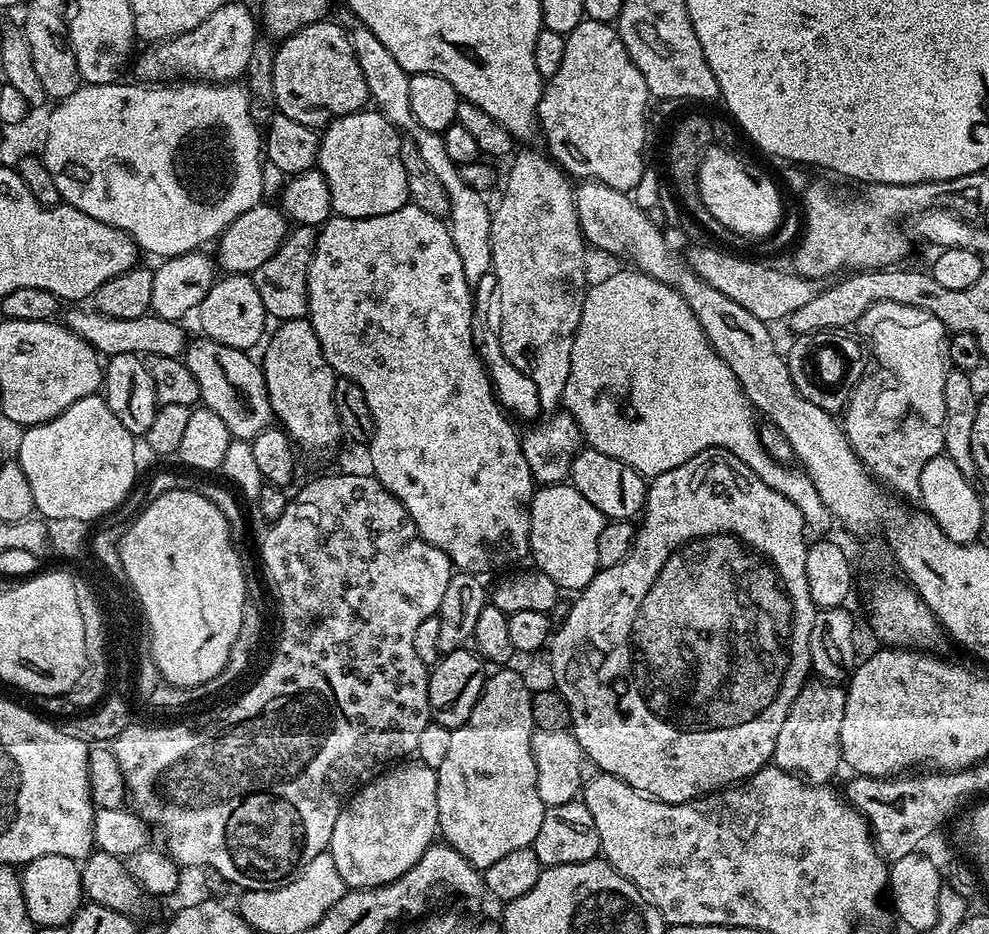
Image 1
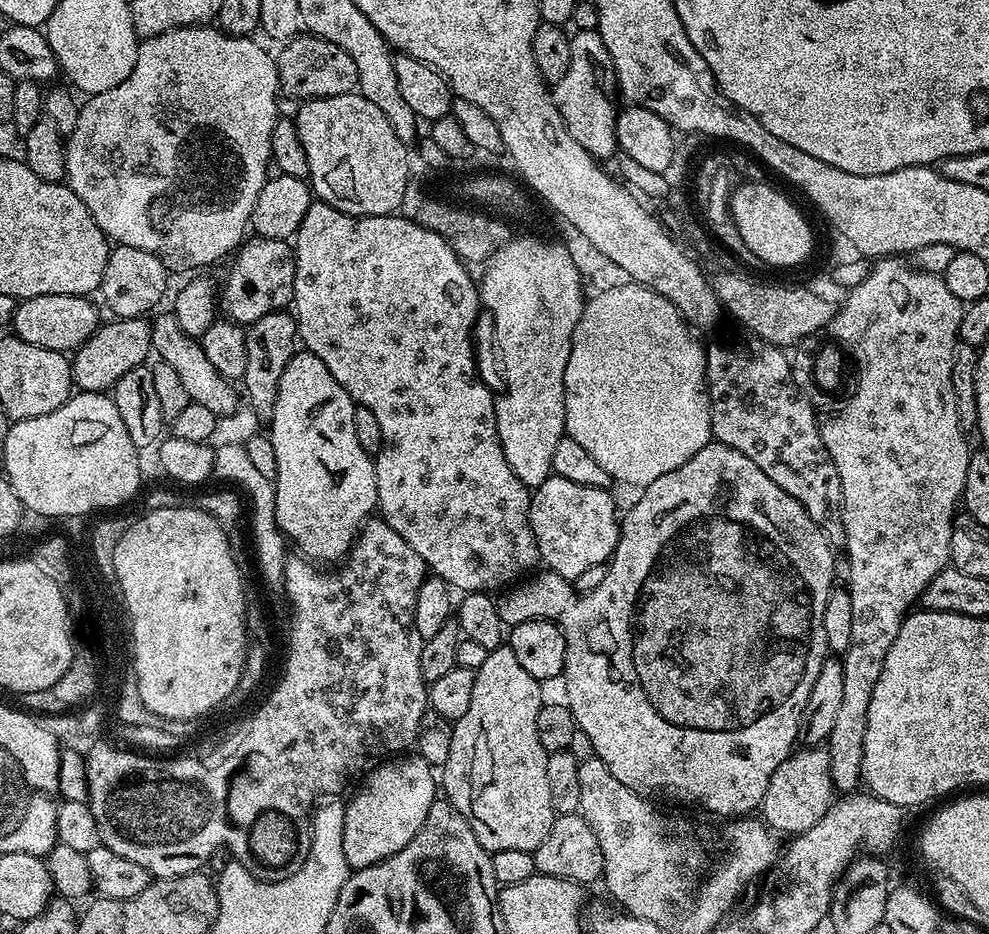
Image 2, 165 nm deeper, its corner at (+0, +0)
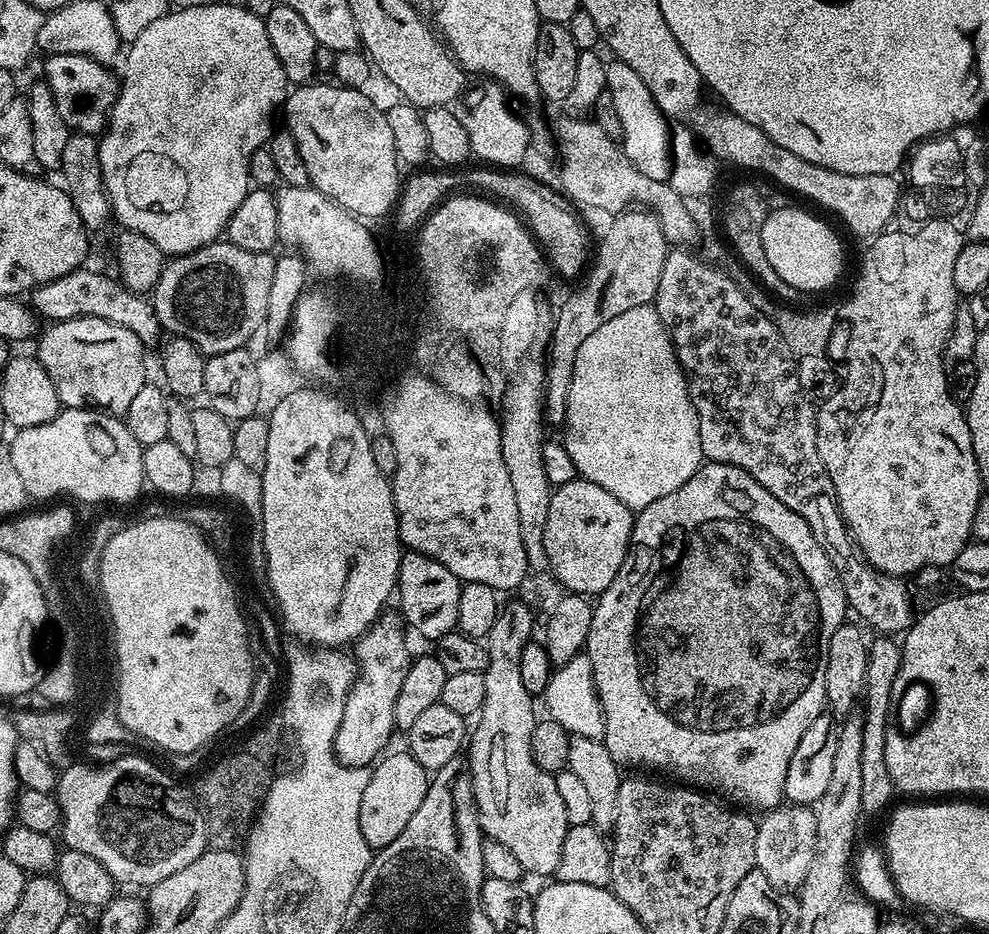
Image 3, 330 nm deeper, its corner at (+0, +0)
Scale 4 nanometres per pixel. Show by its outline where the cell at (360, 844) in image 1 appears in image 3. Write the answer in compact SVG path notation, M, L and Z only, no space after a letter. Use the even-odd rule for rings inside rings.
M407 750L391 752L381 755L375 761L368 774L366 790L362 790L362 810L359 811L362 838L366 838L366 842L374 850L390 846L390 842L394 842L394 838L402 834L414 810L422 806L422 798L426 798L430 779L429 769L422 767L411 752Z

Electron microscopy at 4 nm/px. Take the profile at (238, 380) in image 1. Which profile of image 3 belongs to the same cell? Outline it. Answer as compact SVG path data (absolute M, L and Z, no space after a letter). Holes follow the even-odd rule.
M81 266L61 280L32 289L30 307L37 317L44 319L45 316L48 322L81 319L84 316L102 318L106 322L114 322L114 326L126 326L126 330L133 332L143 344L152 346L162 329L156 320L151 299L138 292L129 292L119 279L112 277L111 280L100 272L87 272L86 269Z

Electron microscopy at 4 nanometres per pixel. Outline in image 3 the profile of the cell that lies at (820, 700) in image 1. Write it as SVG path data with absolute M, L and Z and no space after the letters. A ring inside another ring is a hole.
M788 804L771 809L768 816L756 826L754 858L756 868L766 874L773 886L781 890L796 890L806 878L806 869L814 859L816 845L816 814L811 807L802 804Z

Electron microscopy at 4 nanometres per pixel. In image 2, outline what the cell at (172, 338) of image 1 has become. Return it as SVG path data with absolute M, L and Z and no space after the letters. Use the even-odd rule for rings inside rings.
M42 294L29 300L21 300L12 316L11 331L34 346L71 353L81 348L96 333L96 329L101 327L100 312L92 302L87 296L70 294Z

